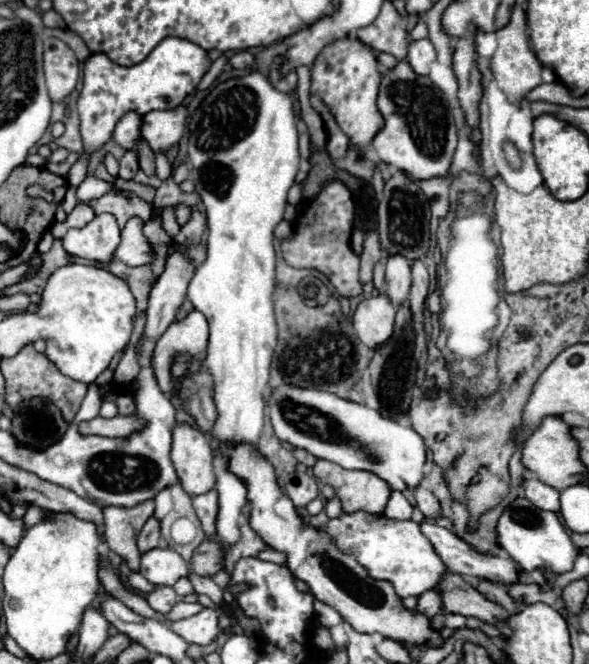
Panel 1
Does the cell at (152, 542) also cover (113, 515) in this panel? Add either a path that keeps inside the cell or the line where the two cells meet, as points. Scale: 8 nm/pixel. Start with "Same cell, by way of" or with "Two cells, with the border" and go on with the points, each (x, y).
Two cells, with the border (141, 554), (137, 547), (137, 539), (139, 533), (142, 531), (142, 528), (144, 527), (144, 524), (146, 524), (146, 522), (151, 517), (153, 517)

